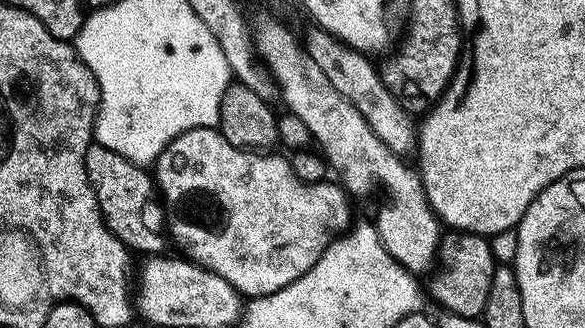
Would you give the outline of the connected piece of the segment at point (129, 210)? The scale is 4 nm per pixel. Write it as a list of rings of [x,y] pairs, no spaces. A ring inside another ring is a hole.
[[[93,145],[86,157],[86,167],[102,219],[108,228],[135,255],[162,256],[167,253],[168,219],[164,203],[149,169],[137,166],[124,156],[100,145]]]

